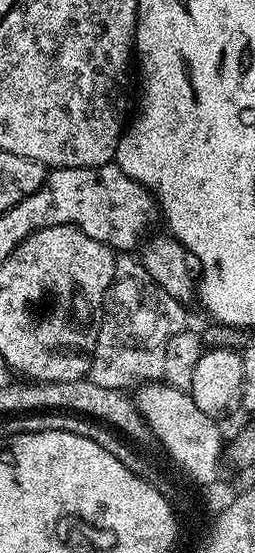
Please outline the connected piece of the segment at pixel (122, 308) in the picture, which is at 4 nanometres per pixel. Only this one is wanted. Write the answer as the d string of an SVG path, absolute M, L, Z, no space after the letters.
M117 256L114 279L104 296L104 313L100 316L100 330L87 380L98 383L98 387L125 391L145 383L159 382L166 367L166 343L189 324L188 313L184 309L187 308L181 301L174 299L174 295L167 291L162 291L162 287L158 287L158 283L150 279L150 271L146 271L146 267L135 256Z

